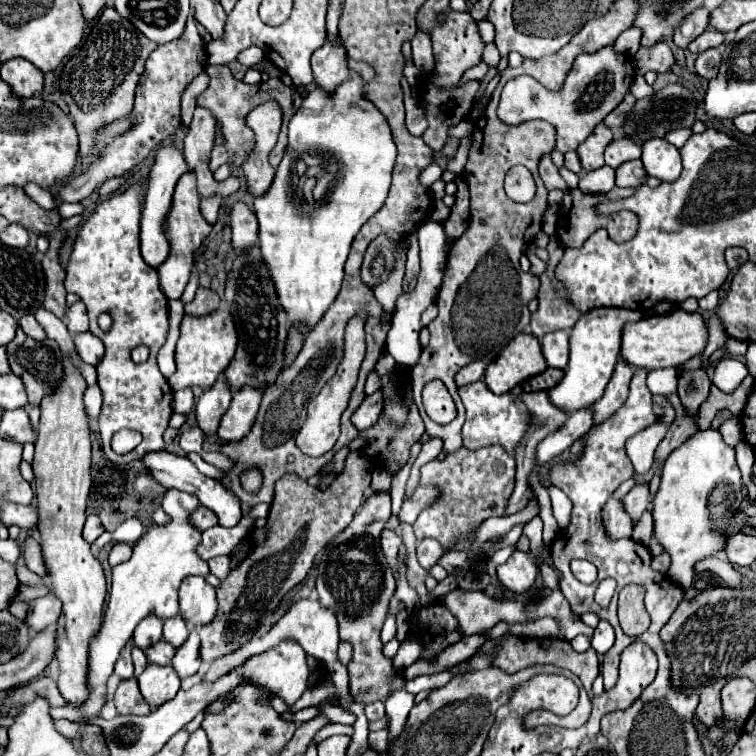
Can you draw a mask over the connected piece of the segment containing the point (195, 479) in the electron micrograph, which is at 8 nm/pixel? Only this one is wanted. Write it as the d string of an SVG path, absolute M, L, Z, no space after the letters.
M150 451L148 455L142 457L142 461L144 461L148 473L150 473L160 485L164 485L166 489L168 489L168 487L176 487L176 489L180 489L180 491L186 491L186 493L196 495L202 505L210 507L210 509L218 515L218 523L220 523L222 527L234 527L234 525L242 519L242 511L240 511L238 499L236 499L228 489L224 489L224 487L220 485L220 481L202 475L202 473L190 463L190 459L178 457L178 455L168 453L168 451Z

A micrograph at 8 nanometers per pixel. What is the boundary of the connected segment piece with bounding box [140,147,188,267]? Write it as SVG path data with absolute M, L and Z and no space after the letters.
M164 147L158 151L156 163L154 163L154 167L150 171L150 179L148 179L148 191L146 191L144 209L142 209L142 231L140 231L142 257L150 267L158 267L170 253L170 243L166 237L166 217L168 217L168 211L172 207L174 187L186 171L188 171L188 167L186 167L182 151L178 151L176 147Z

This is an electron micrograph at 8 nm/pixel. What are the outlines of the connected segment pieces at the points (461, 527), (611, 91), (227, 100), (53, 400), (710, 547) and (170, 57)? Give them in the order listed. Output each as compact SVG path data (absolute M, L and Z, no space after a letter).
M466 447L444 459L434 459L420 469L418 485L434 485L440 497L428 505L414 521L416 539L432 537L446 549L454 539L464 537L470 529L478 527L488 517L502 517L506 513L508 499L514 491L516 461L502 447L484 447L470 451Z
M604 47L592 55L578 55L564 85L556 91L546 89L532 77L522 75L510 79L500 95L498 117L508 125L520 125L528 119L544 119L556 127L556 149L560 153L576 151L576 147L592 133L592 129L620 105L626 91L630 89L634 75L628 73L628 63L630 61L624 61L624 57L614 53L612 47Z
M210 65L208 69L208 75L210 75L210 85L208 89L198 97L198 105L200 107L206 107L212 111L220 131L222 131L222 137L224 137L224 143L222 145L214 145L212 149L212 159L210 159L210 169L216 171L222 163L230 163L234 167L242 167L246 155L250 149L254 149L254 135L250 131L250 127L246 125L244 117L248 115L250 109L254 109L256 105L260 105L260 101L278 101L282 111L284 111L284 121L282 121L282 131L280 131L280 137L278 137L278 143L276 147L270 151L268 159L270 159L270 165L272 167L278 167L278 163L282 161L282 155L284 155L284 149L286 149L286 135L288 135L288 121L292 119L292 115L298 111L300 103L302 103L302 97L300 93L296 91L296 87L288 87L282 83L282 79L278 77L270 77L268 81L262 81L258 85L248 85L244 81L238 81L232 77L230 69L226 65Z
M64 359L66 377L54 395L40 405L40 427L34 453L36 501L38 501L38 531L44 565L48 573L50 593L62 601L62 615L56 629L56 661L58 661L58 689L70 703L84 703L86 673L88 673L88 641L100 629L102 605L106 599L106 579L100 561L92 555L90 543L82 537L86 521L86 501L92 487L90 477L90 429L82 403L86 383L80 371Z
M706 429L694 433L684 445L672 451L662 469L660 489L654 495L654 537L662 545L662 549L670 555L668 577L682 589L688 589L694 583L696 569L694 565L702 559L708 559L724 549L728 535L734 535L734 527L740 519L738 497L742 491L740 469L736 467L734 449L722 441L722 435L716 429Z
M190 11L184 35L176 41L158 45L158 49L152 51L146 61L146 69L136 87L136 103L134 103L134 111L132 111L134 125L124 135L116 137L110 145L106 145L102 155L94 163L90 163L90 167L84 171L84 175L70 179L60 189L58 201L60 203L62 201L80 203L86 197L90 197L92 191L98 185L102 185L106 179L122 175L122 173L130 171L134 165L138 165L140 161L144 161L148 157L148 153L158 143L162 143L166 137L170 137L182 123L180 121L180 95L182 95L184 87L188 85L188 81L192 81L198 73L202 73L204 67L206 67L206 51L202 47L202 37L196 29L196 19Z

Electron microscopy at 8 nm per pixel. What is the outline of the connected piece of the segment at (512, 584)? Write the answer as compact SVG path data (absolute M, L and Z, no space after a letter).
M514 551L512 557L498 567L500 583L512 593L526 593L538 575L538 563L530 553Z

